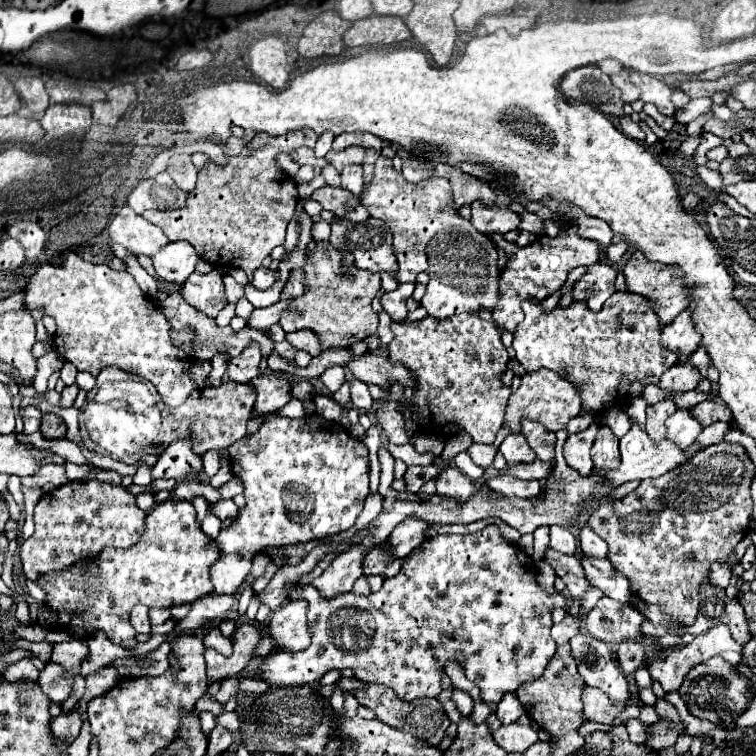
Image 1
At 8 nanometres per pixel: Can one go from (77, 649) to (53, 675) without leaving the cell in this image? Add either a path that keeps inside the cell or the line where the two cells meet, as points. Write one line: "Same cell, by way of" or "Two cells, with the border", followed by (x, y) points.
Two cells, with the border (49, 662), (56, 663), (58, 666), (61, 666), (62, 670), (64, 670), (66, 674), (79, 675)

